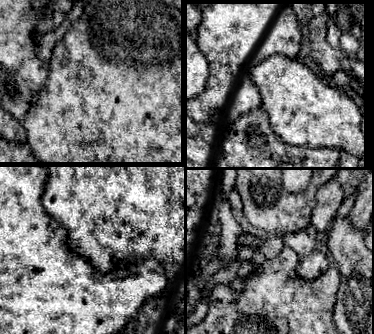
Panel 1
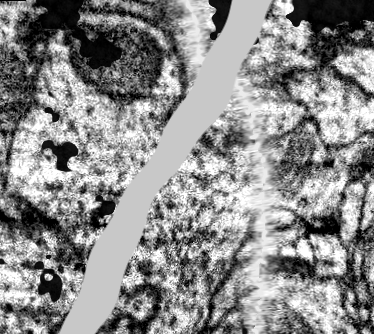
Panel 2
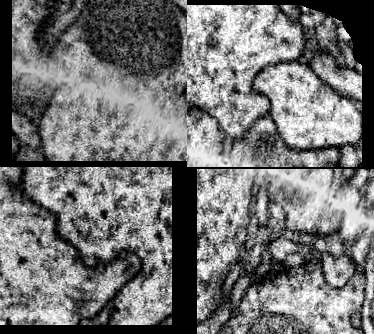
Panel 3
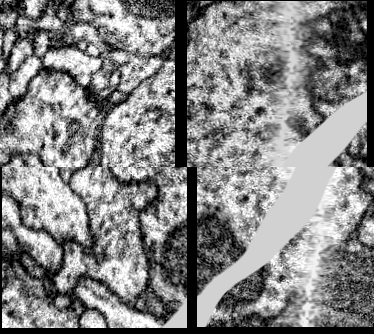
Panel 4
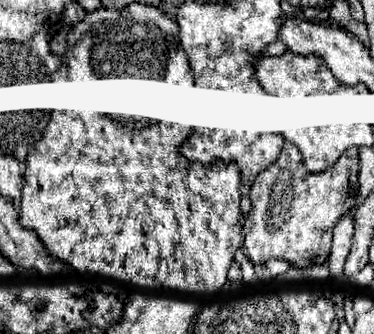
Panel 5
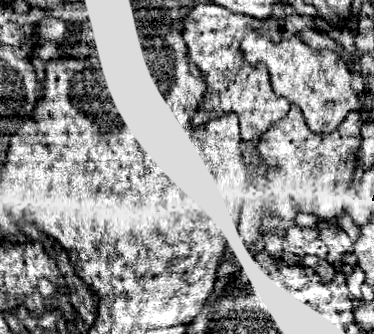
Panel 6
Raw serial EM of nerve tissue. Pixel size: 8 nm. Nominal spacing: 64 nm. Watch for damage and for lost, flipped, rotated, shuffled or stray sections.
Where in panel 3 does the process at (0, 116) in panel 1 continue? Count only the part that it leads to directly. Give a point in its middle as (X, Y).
(27, 134)

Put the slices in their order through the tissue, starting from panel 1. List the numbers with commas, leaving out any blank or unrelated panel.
1, 3, 2, 5, 4, 6

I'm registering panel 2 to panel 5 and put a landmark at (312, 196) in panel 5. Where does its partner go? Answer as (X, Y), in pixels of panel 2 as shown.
(327, 161)

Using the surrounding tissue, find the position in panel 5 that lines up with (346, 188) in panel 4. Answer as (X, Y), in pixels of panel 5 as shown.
(47, 225)

